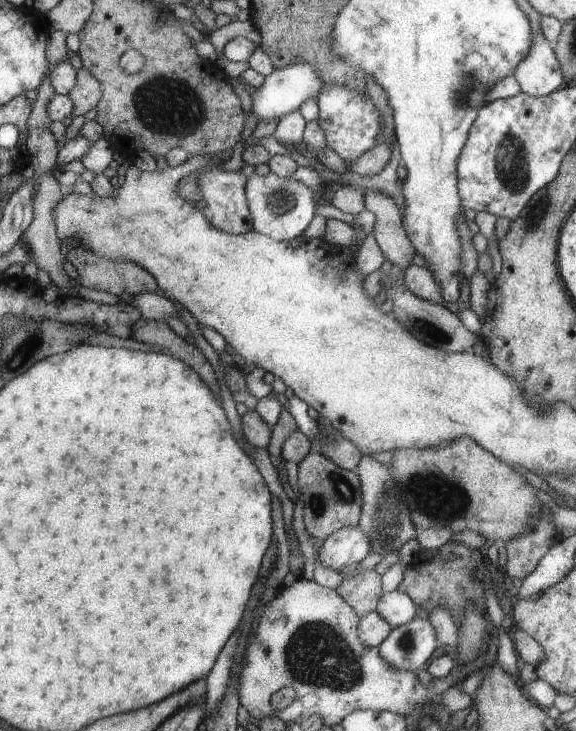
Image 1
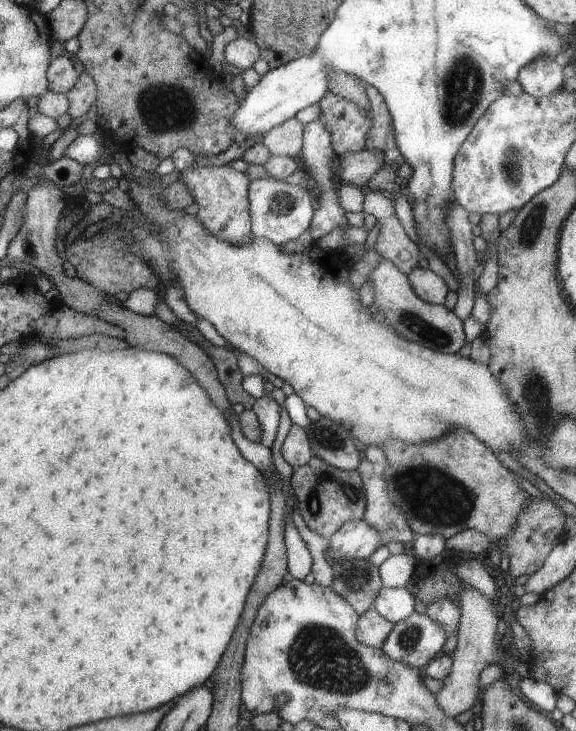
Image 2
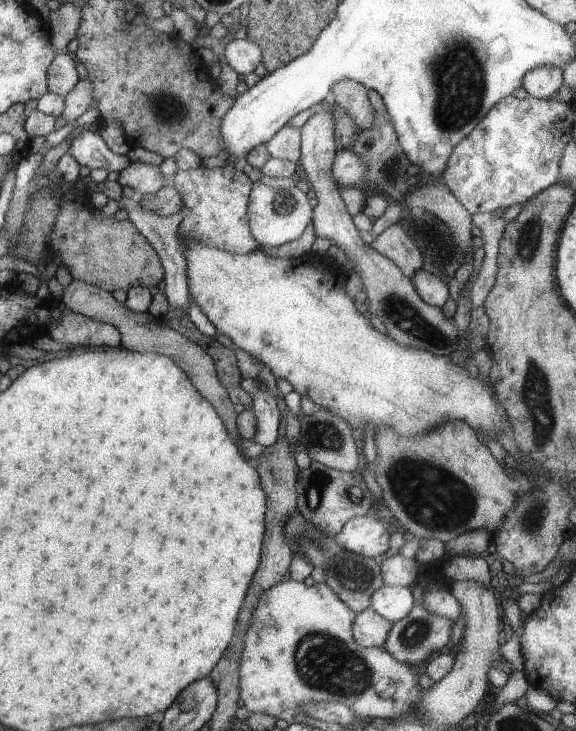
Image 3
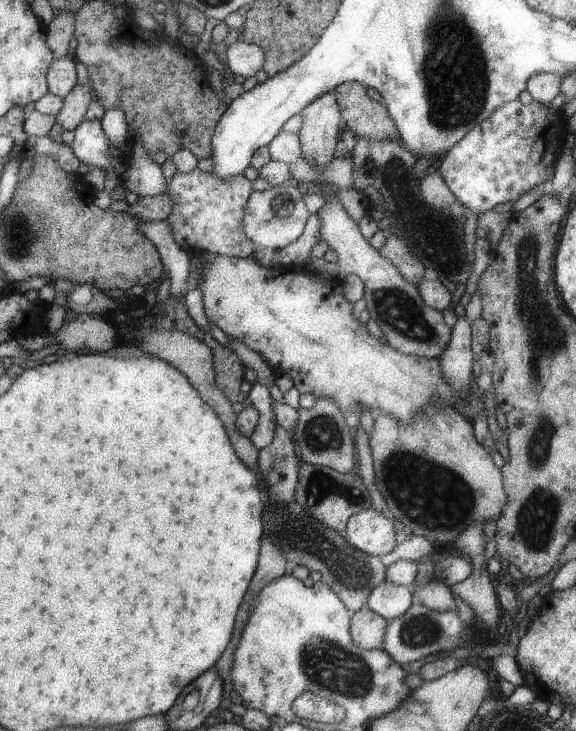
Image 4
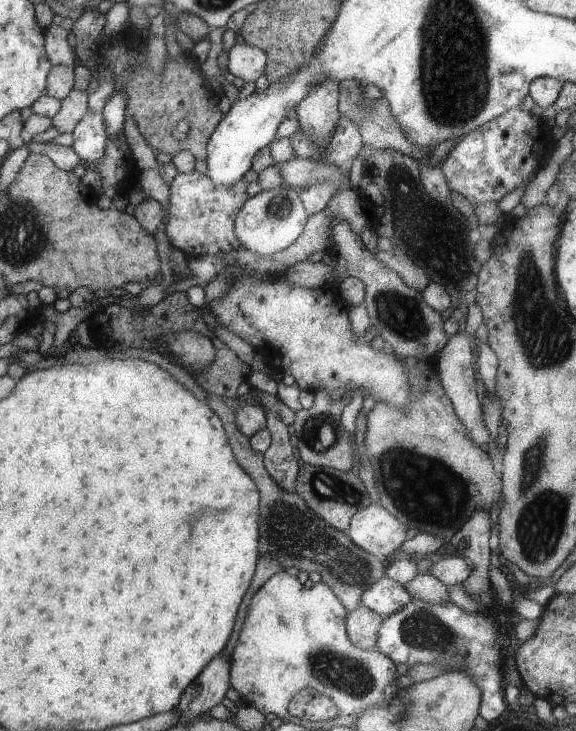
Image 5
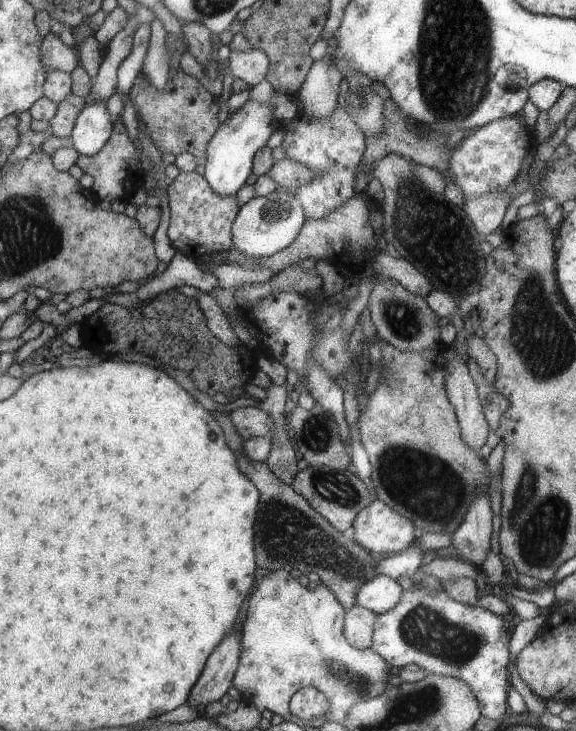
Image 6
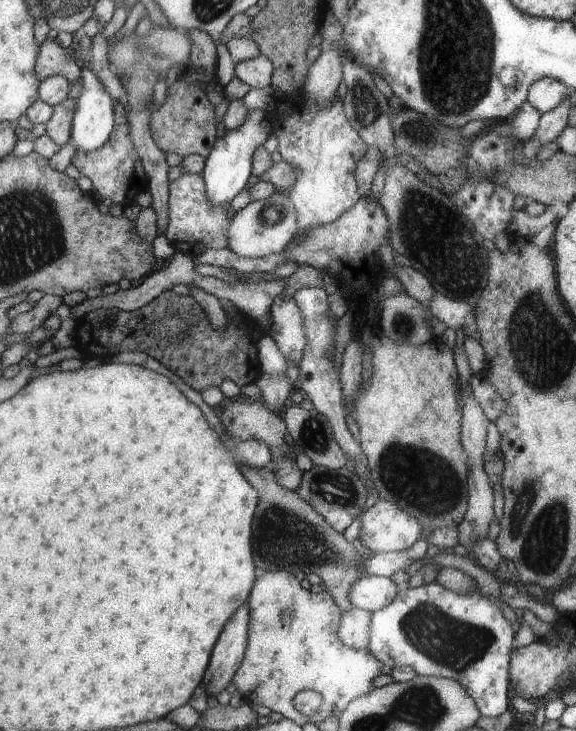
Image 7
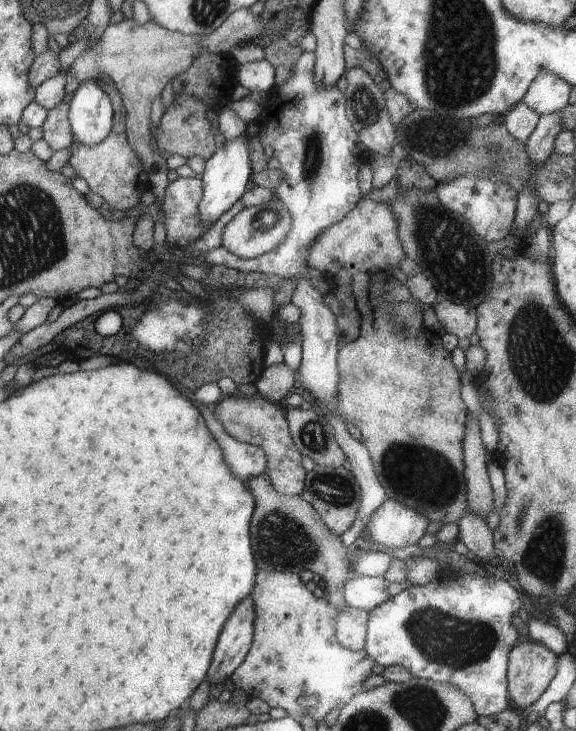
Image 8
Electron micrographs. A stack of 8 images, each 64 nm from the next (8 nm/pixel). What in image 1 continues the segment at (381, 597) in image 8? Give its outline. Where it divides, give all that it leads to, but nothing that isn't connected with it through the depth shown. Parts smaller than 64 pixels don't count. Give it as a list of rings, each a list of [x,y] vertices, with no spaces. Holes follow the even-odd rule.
[[[398,589],[392,592],[383,592],[378,600],[375,611],[380,613],[384,620],[388,621],[393,627],[400,626],[405,622],[410,622],[416,618],[418,607],[414,601]]]

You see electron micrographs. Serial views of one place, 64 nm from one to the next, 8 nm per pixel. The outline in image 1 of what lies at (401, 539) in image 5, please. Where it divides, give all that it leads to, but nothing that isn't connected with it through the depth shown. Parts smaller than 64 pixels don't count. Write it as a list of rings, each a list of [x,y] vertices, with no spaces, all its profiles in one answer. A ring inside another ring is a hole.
[[[344,526],[326,538],[318,550],[322,566],[340,573],[342,568],[358,564],[371,552],[368,533],[356,526]]]

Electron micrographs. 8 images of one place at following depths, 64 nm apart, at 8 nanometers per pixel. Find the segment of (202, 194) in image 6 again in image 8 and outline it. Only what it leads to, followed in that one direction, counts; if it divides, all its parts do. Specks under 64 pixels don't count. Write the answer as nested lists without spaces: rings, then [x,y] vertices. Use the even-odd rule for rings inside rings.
[[[179,177],[167,185],[161,201],[167,242],[184,246],[200,238],[208,230],[197,220],[202,188],[200,178]]]

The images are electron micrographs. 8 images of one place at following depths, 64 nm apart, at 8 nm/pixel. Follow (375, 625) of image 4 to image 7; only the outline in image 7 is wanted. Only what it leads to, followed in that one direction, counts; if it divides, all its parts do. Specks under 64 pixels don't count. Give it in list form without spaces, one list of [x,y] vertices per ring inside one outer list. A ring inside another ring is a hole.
[[[351,607],[343,612],[339,625],[339,640],[352,649],[367,649],[370,642],[371,613],[366,609]]]

